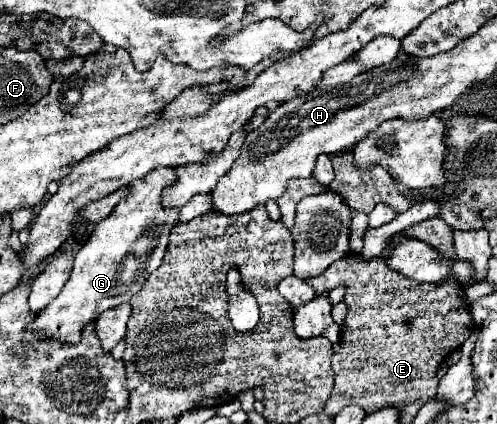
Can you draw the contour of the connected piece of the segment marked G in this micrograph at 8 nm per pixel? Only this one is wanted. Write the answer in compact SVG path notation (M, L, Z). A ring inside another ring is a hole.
M159 166L159 168L151 170L149 176L129 184L129 194L115 206L111 216L107 216L105 220L101 220L95 226L87 244L75 254L75 266L73 266L73 272L71 272L67 284L63 286L59 296L39 312L37 320L29 326L31 330L47 332L49 336L53 336L61 342L79 342L83 326L95 322L97 316L103 314L105 310L115 308L123 302L129 302L129 298L137 292L137 288L141 288L141 284L147 280L147 276L159 268L159 264L165 256L165 248L169 244L169 234L171 234L173 226L179 222L179 208L163 208L163 204L161 204L163 190L167 186L175 184L175 178L177 178L175 168Z

